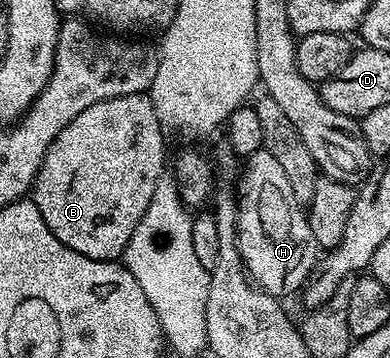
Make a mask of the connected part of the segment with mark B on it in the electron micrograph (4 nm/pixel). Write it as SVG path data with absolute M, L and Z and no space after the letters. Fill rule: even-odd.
M148 93L114 97L82 109L52 139L30 192L50 233L82 257L119 260L158 181L165 178L164 135Z

